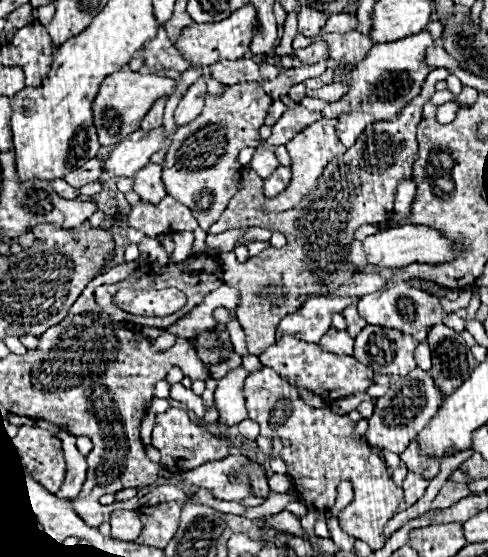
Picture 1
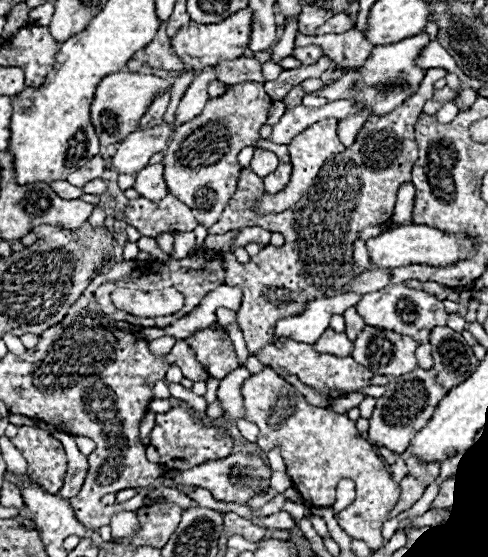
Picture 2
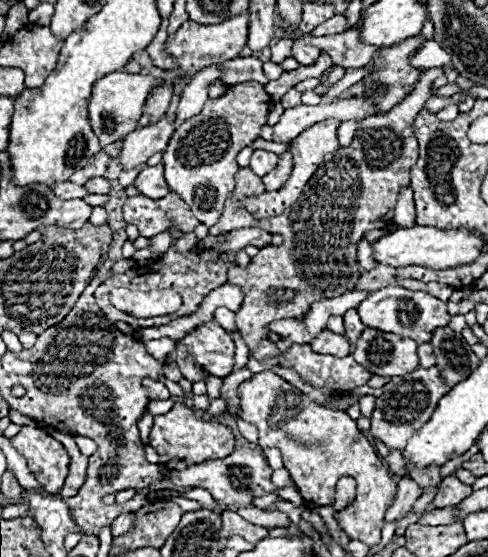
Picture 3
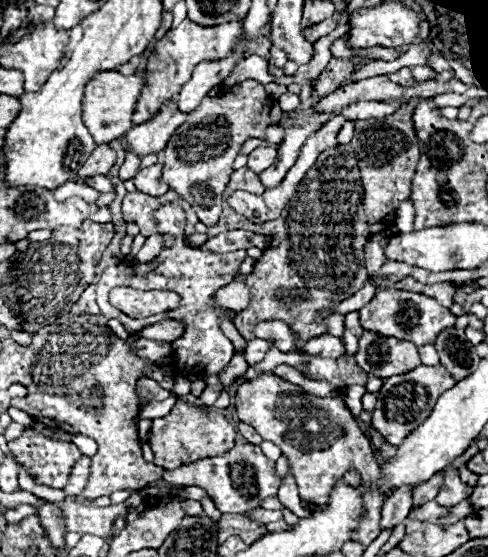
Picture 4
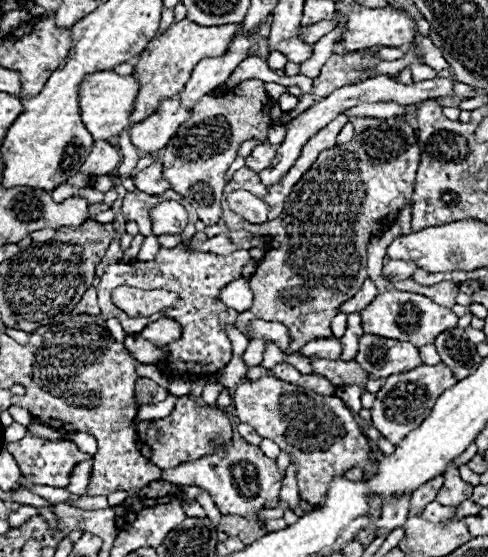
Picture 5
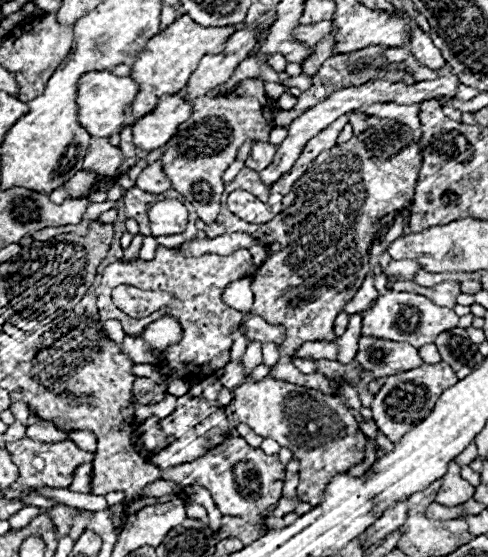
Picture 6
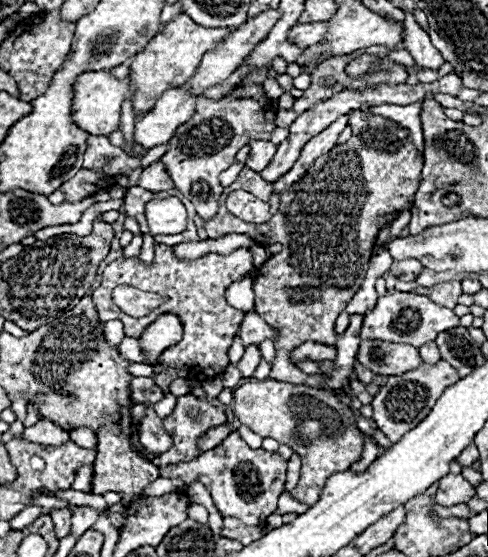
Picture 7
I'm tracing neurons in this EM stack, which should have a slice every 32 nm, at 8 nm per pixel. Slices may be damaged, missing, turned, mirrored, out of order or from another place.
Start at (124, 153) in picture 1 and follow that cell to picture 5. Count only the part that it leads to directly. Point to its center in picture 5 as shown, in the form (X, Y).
(151, 135)

